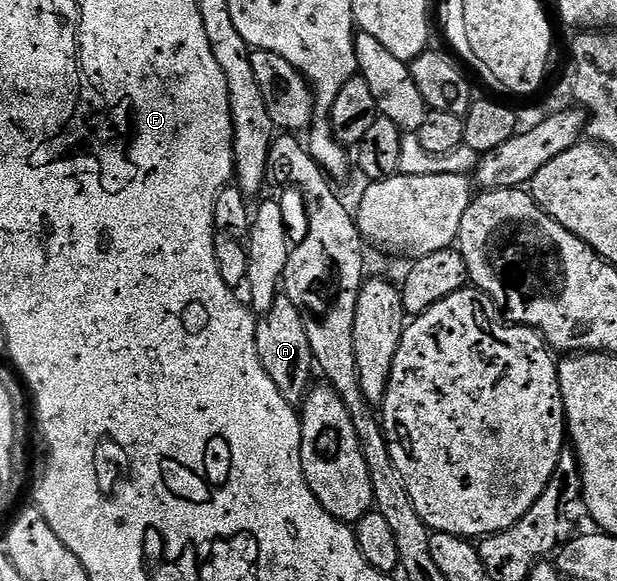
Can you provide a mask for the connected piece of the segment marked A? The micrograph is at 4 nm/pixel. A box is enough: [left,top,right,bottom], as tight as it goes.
[255,294,316,406]

